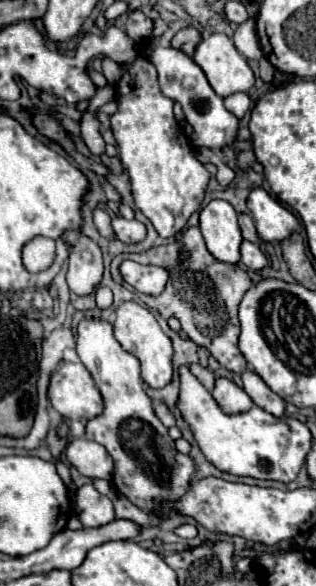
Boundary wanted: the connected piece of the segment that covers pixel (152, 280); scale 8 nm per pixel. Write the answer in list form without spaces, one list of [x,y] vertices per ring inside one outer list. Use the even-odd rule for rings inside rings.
[[[126,262],[120,264],[120,274],[122,274],[126,284],[136,288],[138,292],[152,294],[152,296],[162,294],[162,288],[166,288],[166,284],[170,280],[170,272],[166,272],[164,268],[160,268],[160,270],[148,270],[148,268],[144,268],[144,270],[128,274],[128,264]]]

